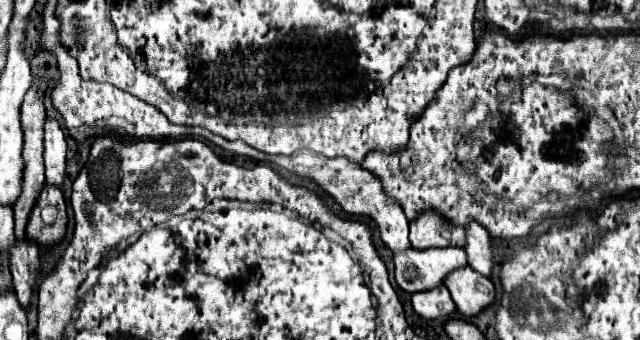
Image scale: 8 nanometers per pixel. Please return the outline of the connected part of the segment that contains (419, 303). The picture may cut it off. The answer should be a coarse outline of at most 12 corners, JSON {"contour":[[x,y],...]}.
{"contour":[[442,284],[412,294],[412,306],[428,320],[448,318],[456,306]]}

